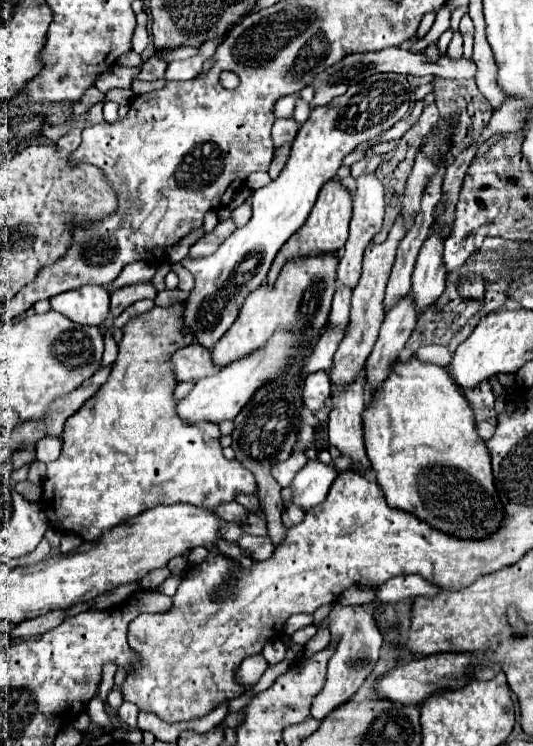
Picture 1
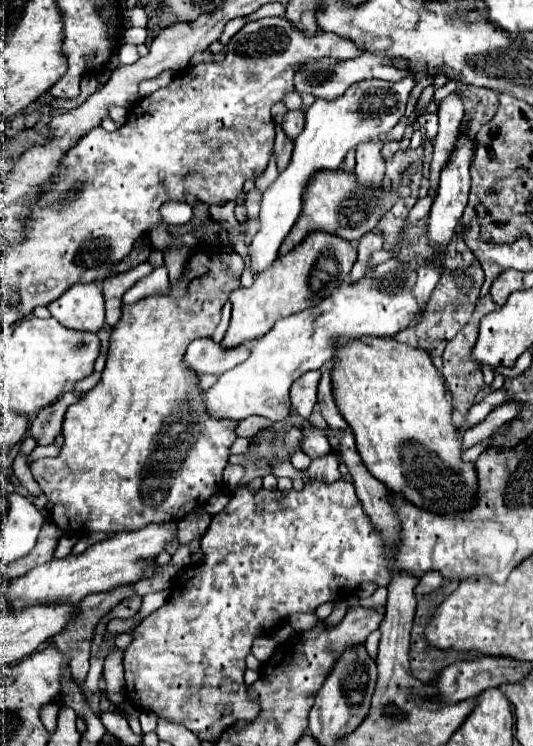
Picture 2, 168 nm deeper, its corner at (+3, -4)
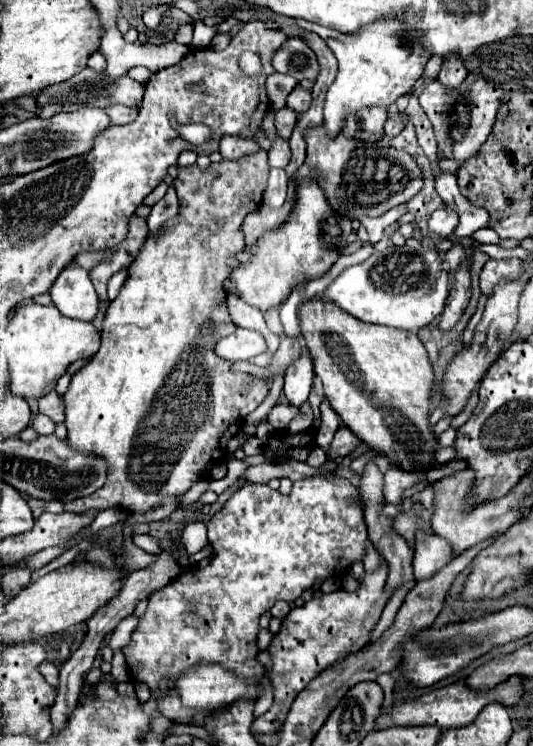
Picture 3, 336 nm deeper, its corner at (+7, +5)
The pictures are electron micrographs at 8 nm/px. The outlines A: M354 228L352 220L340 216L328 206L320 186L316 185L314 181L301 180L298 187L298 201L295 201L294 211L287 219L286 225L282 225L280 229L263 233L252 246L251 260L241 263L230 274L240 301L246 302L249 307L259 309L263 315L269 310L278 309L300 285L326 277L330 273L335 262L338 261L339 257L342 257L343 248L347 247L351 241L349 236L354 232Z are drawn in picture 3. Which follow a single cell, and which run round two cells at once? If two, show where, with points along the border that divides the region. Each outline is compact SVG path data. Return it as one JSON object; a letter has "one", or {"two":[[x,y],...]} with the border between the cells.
{"A":"one"}

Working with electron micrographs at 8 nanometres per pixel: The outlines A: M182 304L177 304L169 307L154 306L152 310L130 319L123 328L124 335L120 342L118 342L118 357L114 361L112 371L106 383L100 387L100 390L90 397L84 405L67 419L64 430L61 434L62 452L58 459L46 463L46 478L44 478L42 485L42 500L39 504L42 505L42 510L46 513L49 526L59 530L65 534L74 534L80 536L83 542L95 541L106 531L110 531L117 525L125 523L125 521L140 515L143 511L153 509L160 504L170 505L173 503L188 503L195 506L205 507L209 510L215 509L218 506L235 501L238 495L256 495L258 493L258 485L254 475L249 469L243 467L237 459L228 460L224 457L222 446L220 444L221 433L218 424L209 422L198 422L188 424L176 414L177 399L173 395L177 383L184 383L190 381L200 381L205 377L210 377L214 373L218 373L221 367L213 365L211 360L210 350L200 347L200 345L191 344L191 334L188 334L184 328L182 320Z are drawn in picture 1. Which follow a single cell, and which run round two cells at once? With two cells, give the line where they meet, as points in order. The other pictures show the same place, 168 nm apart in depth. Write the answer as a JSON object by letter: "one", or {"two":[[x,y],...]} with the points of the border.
{"A":{"two":[[190,344],[181,346],[169,357],[168,363],[172,368],[173,378],[177,382]]}}

